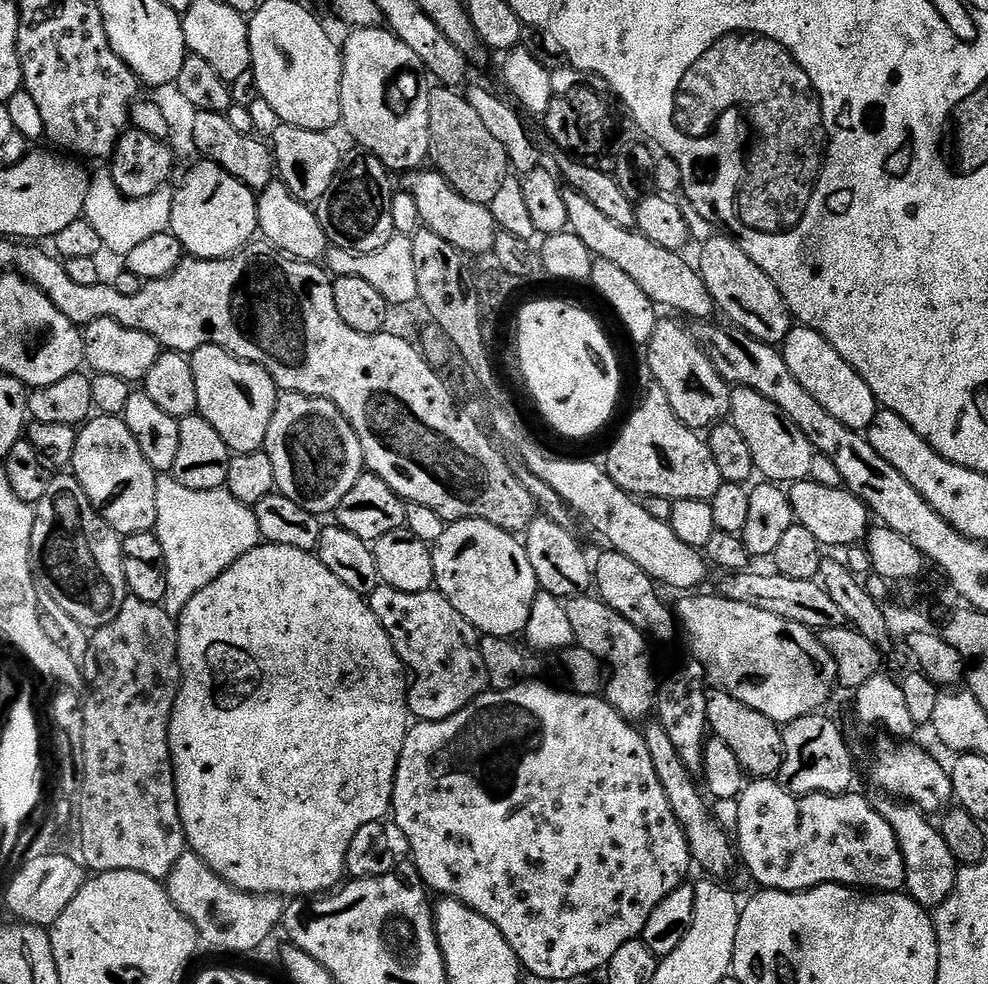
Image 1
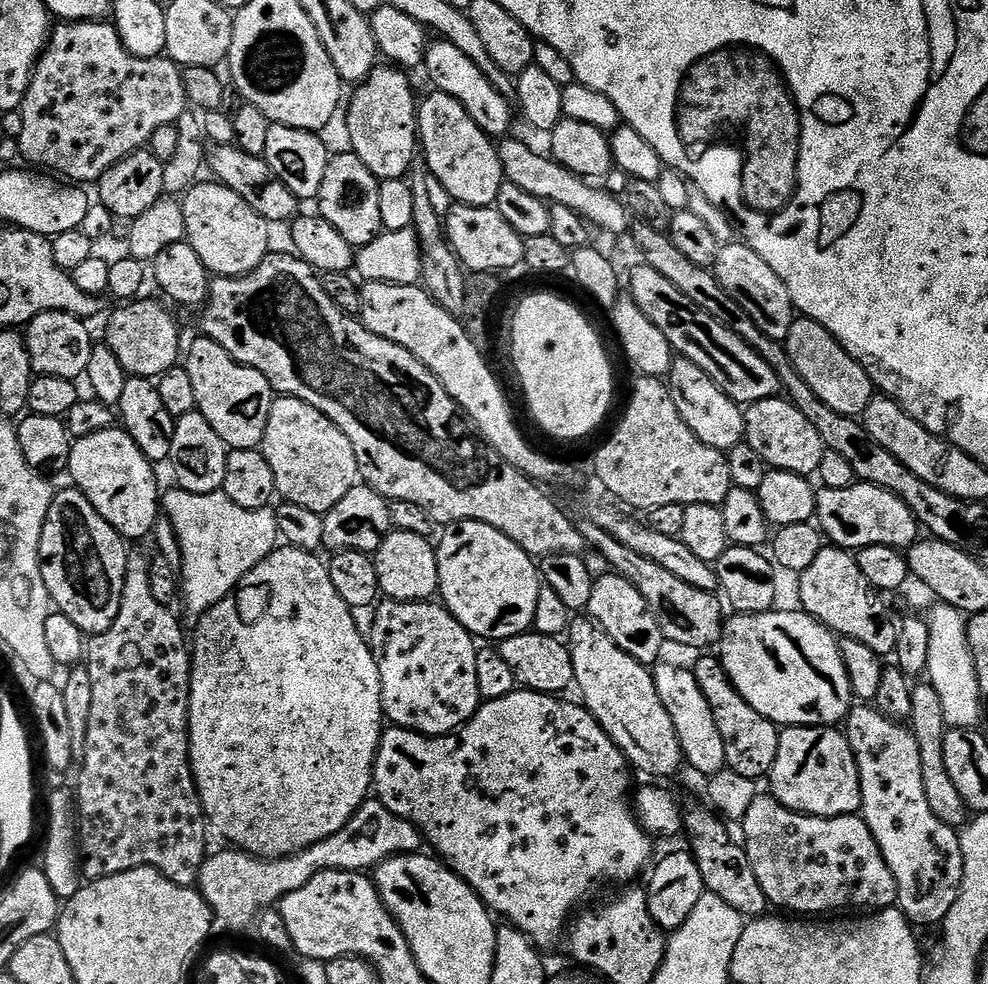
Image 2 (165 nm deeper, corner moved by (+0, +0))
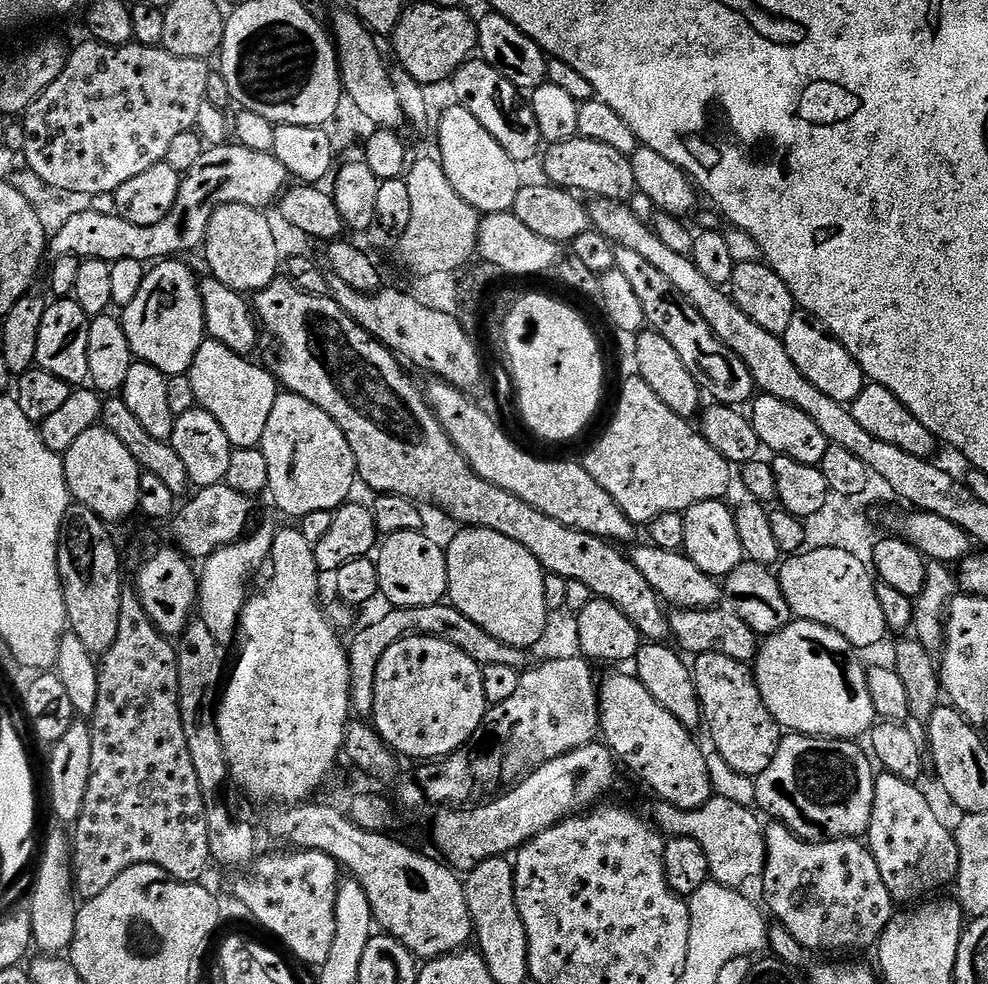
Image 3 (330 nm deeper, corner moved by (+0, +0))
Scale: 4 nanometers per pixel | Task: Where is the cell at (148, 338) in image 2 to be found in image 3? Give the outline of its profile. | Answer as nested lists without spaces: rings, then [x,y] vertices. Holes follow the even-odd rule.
[[[180,258],[153,263],[144,273],[141,289],[134,300],[122,308],[122,323],[129,349],[139,363],[154,366],[169,378],[190,371],[198,350],[204,344],[204,311],[198,276]]]

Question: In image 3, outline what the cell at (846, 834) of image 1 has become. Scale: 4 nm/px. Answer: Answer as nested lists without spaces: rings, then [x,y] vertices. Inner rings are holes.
[[[779,822],[769,823],[764,829],[764,837],[766,862],[762,885],[768,899],[767,911],[772,911],[775,919],[786,926],[809,953],[816,954],[823,948],[832,952],[840,952],[843,948],[868,948],[879,941],[894,914],[894,901],[890,898],[890,890],[886,890],[886,882],[882,882],[882,870],[878,870],[878,862],[872,857],[867,843],[856,838],[803,840]]]

